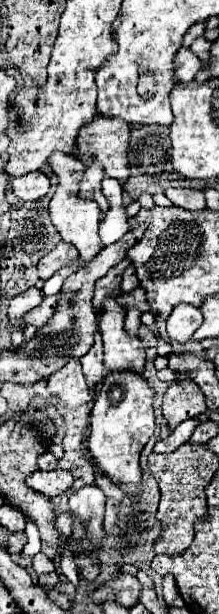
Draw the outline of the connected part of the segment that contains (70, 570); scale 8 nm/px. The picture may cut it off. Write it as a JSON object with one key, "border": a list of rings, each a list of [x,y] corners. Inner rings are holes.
{"border":[[[66,550],[60,558],[60,568],[62,574],[75,586],[79,582],[79,573],[77,566],[75,564],[72,553],[69,550]]]}

